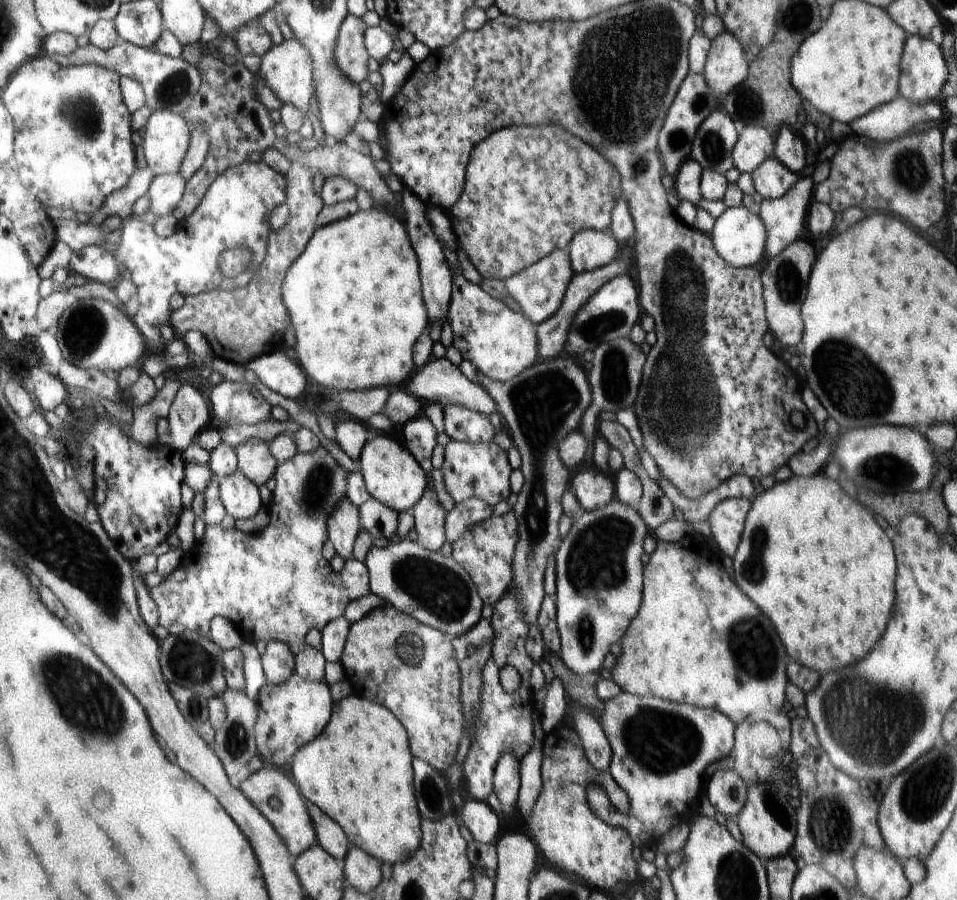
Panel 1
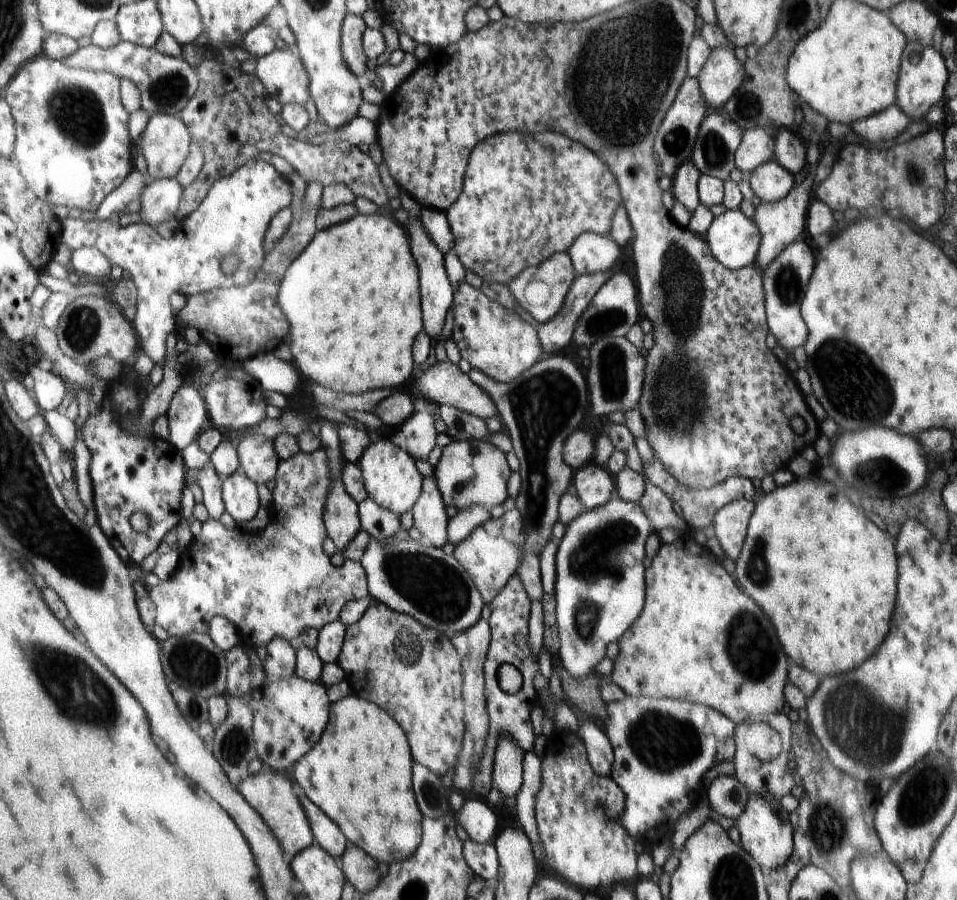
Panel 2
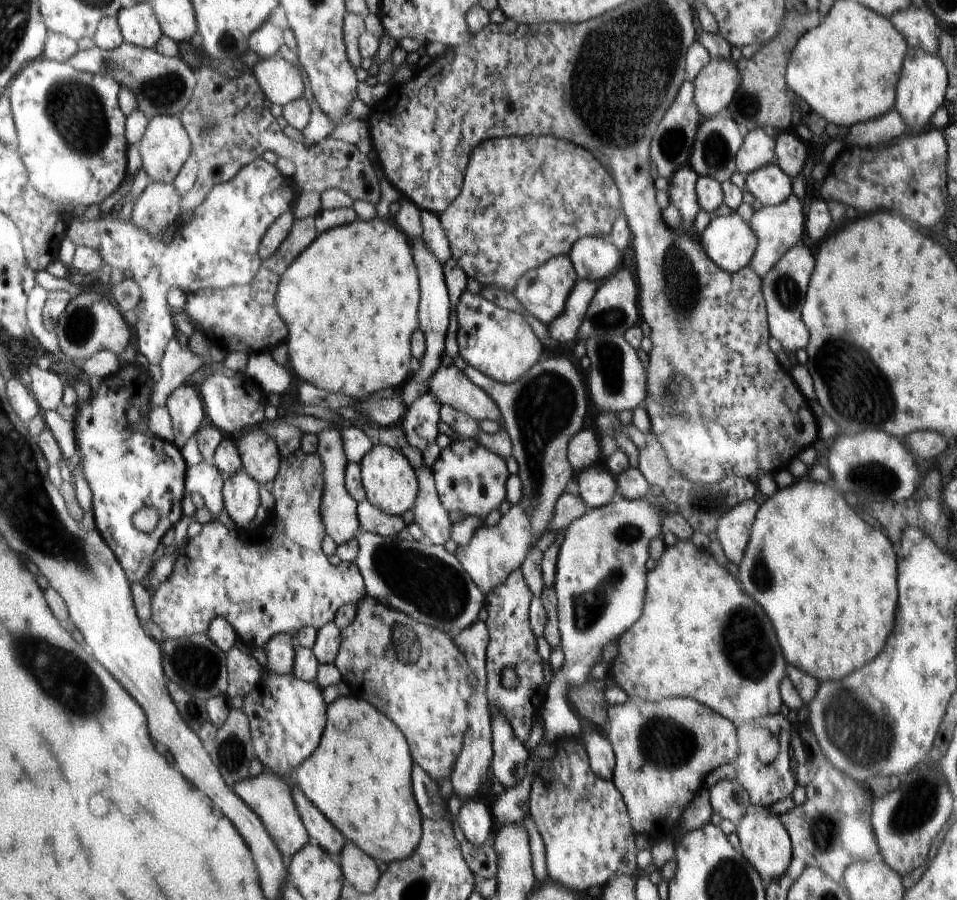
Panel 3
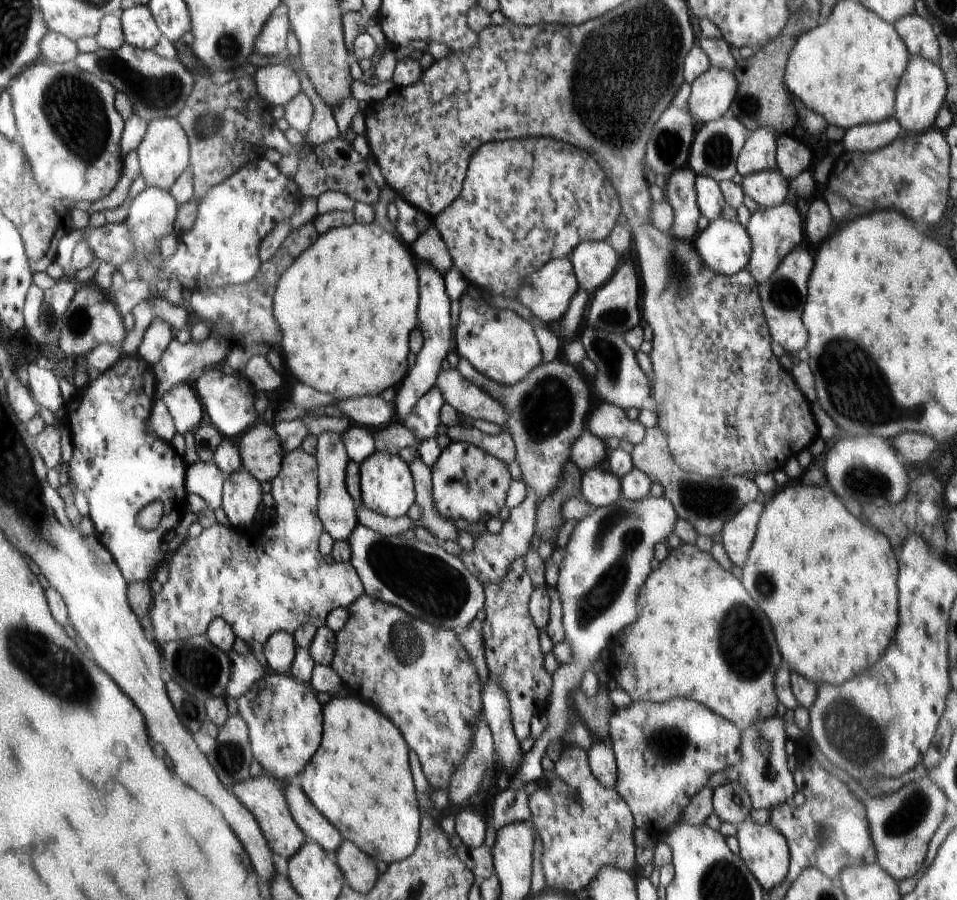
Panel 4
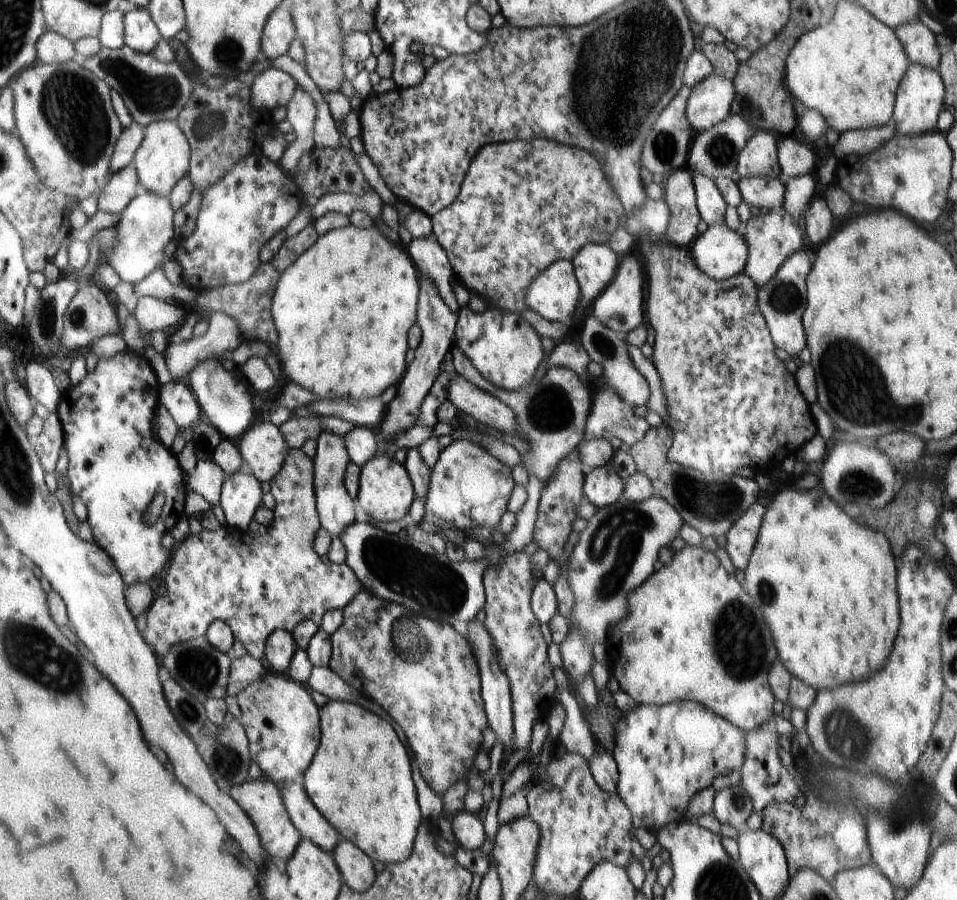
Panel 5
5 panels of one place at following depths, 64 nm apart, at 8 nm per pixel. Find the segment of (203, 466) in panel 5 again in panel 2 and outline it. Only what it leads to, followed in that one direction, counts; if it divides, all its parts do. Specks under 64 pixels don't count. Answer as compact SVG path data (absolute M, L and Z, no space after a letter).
M212 464L200 469L197 478L200 488L203 488L204 502L209 509L209 513L212 518L218 520L228 511L223 491L224 479Z

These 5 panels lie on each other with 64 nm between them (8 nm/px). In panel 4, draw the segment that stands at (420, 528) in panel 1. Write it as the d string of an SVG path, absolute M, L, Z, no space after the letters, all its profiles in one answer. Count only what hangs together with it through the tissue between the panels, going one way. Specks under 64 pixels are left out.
M422 455L414 458L409 464L413 473L413 481L417 485L416 504L422 511L420 525L426 528L442 546L446 540L457 540L459 529L453 522L444 520L435 511L432 502L431 467Z

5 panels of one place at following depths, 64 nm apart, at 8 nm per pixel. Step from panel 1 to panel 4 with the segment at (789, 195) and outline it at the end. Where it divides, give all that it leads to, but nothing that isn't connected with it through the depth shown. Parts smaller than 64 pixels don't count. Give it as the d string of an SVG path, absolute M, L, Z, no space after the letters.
M790 198L777 207L766 208L751 214L748 225L745 226L749 237L752 239L753 252L749 258L746 269L753 274L759 283L768 281L778 270L781 262L790 254L790 248L804 240L804 230L802 230L802 220L796 212L796 208L790 204Z

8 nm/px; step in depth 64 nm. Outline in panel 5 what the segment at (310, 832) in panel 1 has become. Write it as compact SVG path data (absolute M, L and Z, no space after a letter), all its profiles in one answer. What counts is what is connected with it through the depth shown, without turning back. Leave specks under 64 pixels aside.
M264 777L258 780L250 779L248 782L242 782L241 785L237 785L232 789L231 794L242 807L242 810L245 810L245 813L252 819L253 825L260 835L264 852L270 857L278 856L278 858L287 862L296 852L297 846L300 844L301 834L298 834L299 830L293 825L285 804L282 804L283 798L280 798L278 788L272 784L270 779Z

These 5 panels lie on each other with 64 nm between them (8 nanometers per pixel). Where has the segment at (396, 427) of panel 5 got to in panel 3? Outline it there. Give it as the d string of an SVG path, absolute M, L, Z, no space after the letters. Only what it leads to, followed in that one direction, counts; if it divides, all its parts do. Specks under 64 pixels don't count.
M422 236L418 240L414 240L413 255L416 259L418 275L421 278L421 313L418 318L421 319L420 330L426 338L426 352L422 356L422 360L417 363L417 367L410 382L404 386L404 390L400 392L404 404L410 407L412 402L428 391L428 380L432 378L432 372L441 365L441 358L445 354L444 342L446 342L446 333L448 330L448 322L450 322L450 298L448 296L448 288L446 286L443 265L436 260L436 256L424 246Z

